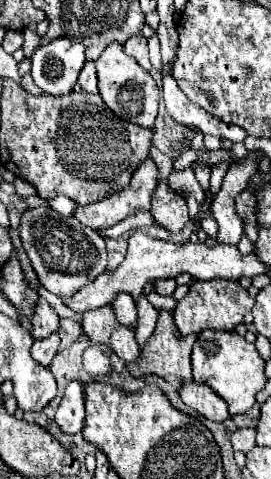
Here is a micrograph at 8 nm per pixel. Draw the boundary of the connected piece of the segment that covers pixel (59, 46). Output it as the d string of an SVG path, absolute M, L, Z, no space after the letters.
M60 37L32 55L30 73L44 93L66 95L74 89L84 61L84 45Z

